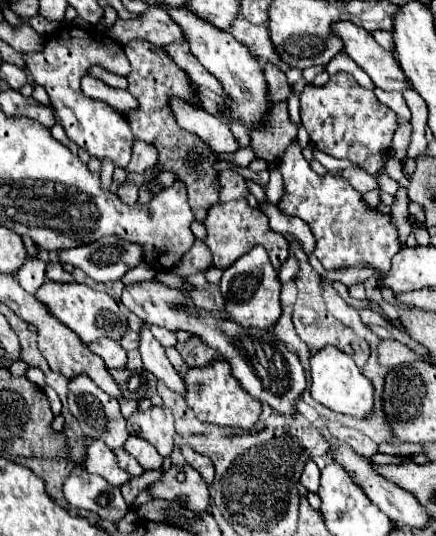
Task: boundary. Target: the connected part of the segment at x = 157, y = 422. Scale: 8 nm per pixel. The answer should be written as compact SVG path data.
M165 405L135 411L127 419L127 431L129 435L137 435L153 443L153 447L159 451L161 457L171 455L175 443L175 429L173 429L173 415Z

